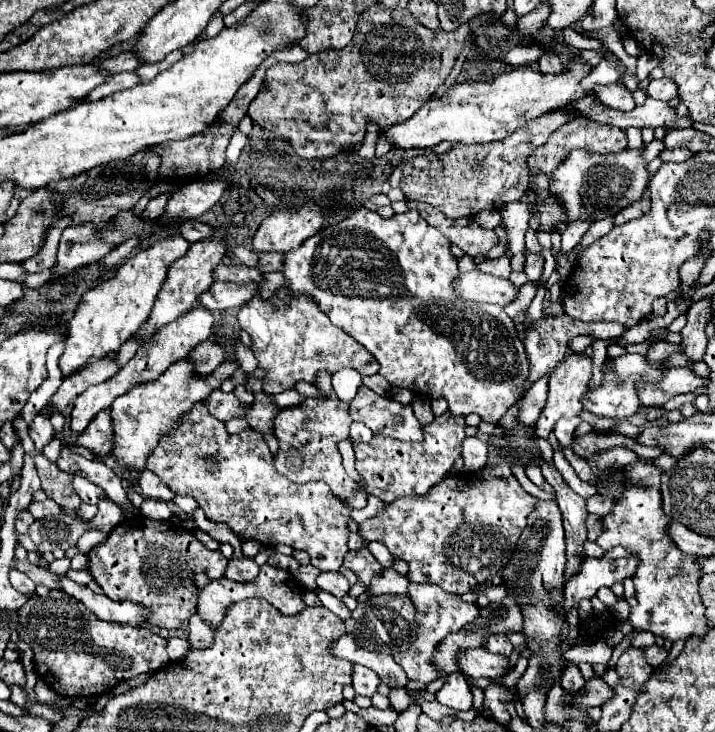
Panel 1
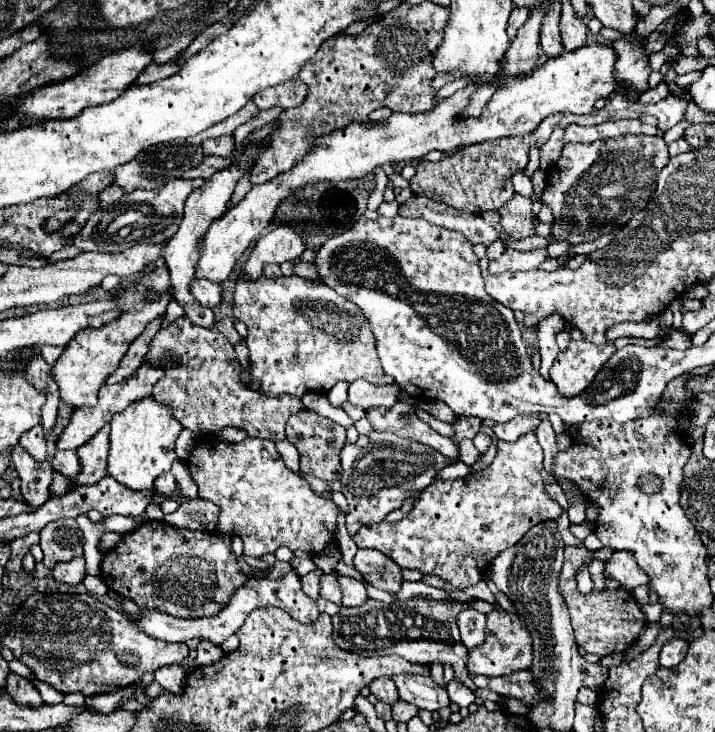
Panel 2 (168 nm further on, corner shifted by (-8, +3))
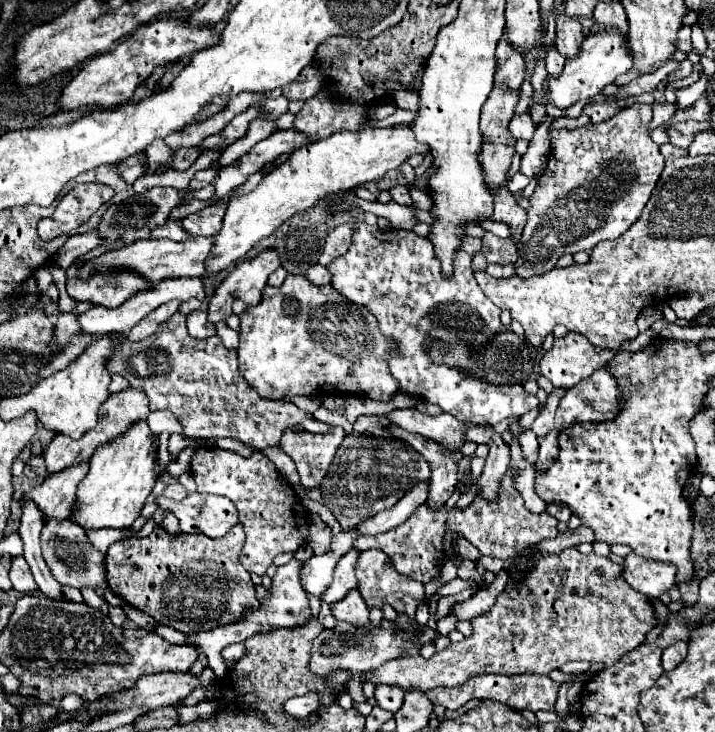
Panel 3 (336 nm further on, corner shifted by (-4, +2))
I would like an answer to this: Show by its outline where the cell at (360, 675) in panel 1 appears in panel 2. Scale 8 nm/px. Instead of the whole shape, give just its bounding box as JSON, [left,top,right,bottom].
[369,678,399,704]

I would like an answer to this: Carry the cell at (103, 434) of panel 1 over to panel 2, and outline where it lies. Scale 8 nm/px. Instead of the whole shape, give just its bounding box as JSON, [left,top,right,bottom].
[71,424,109,486]

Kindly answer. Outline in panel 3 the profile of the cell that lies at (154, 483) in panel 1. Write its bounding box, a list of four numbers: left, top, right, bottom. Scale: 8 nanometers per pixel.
[163,483,187,499]

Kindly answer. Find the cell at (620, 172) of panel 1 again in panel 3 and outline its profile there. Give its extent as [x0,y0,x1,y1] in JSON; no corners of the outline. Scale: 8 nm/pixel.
[517,103,665,277]

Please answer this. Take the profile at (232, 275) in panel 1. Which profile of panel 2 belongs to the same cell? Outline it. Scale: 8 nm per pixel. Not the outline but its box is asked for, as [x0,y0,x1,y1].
[233,276,393,398]

